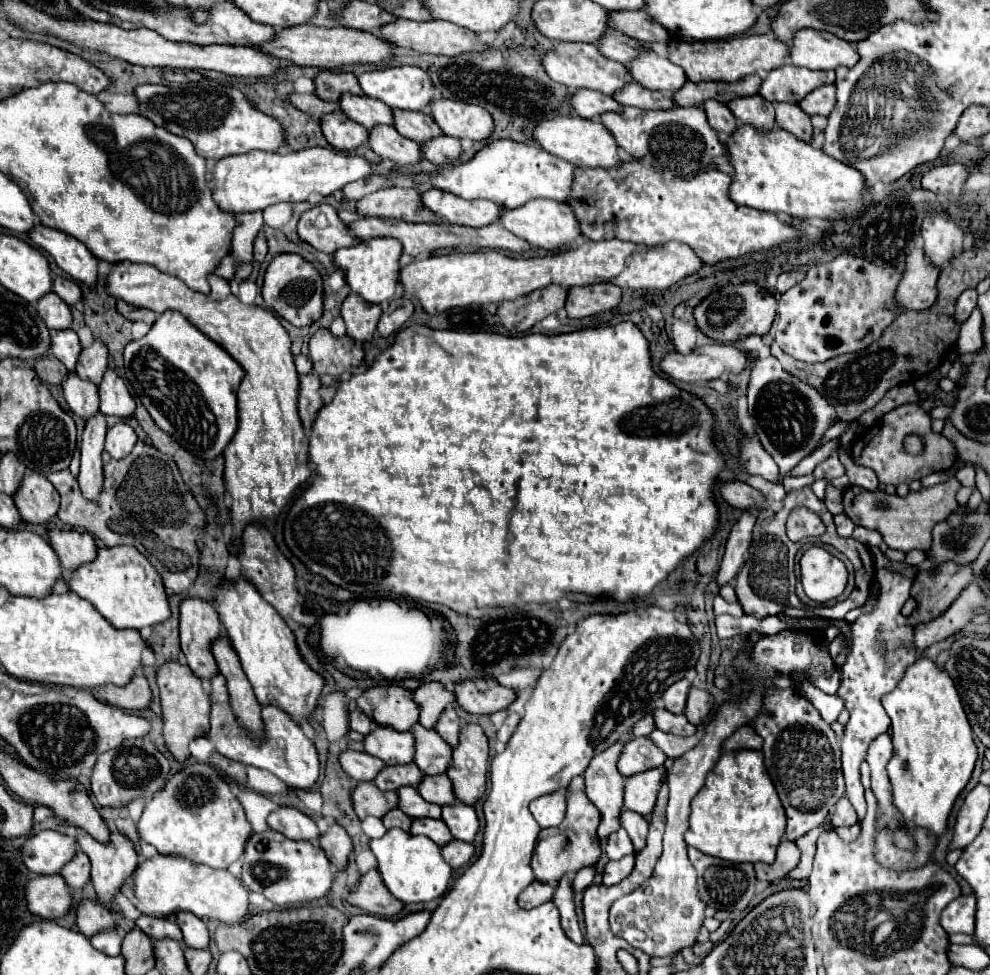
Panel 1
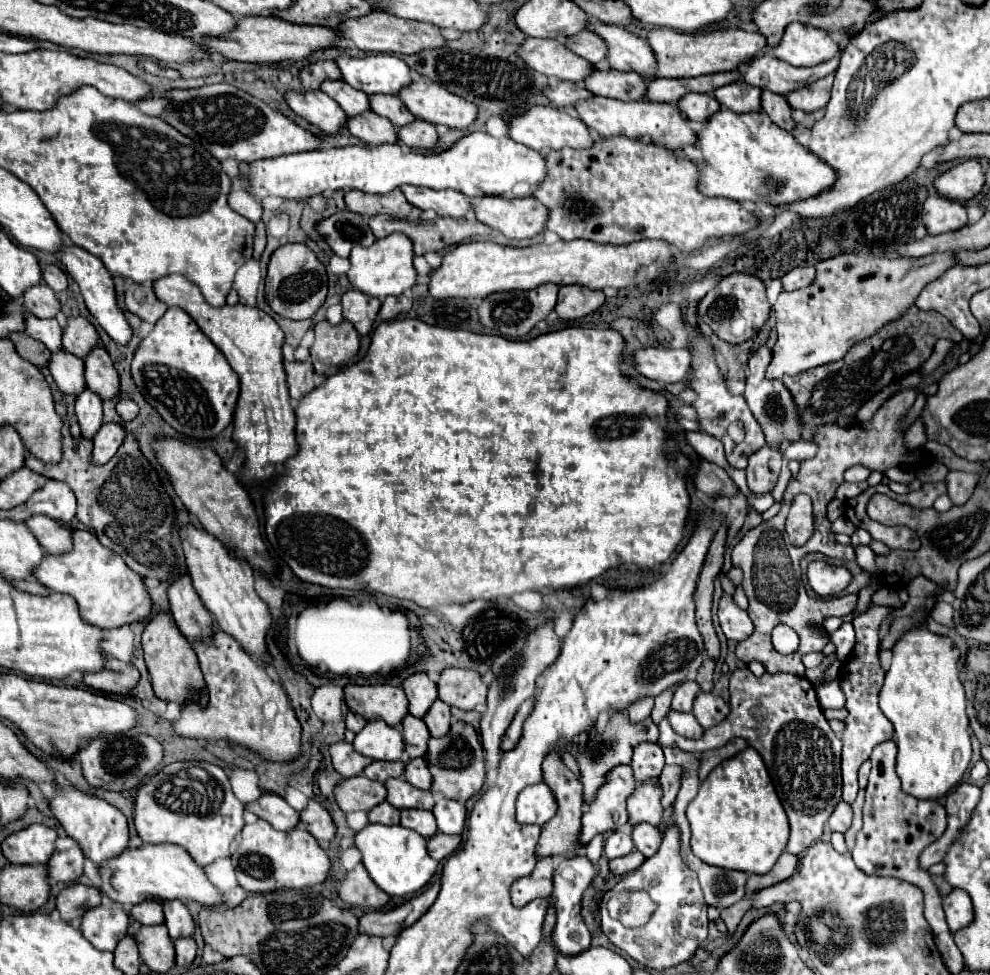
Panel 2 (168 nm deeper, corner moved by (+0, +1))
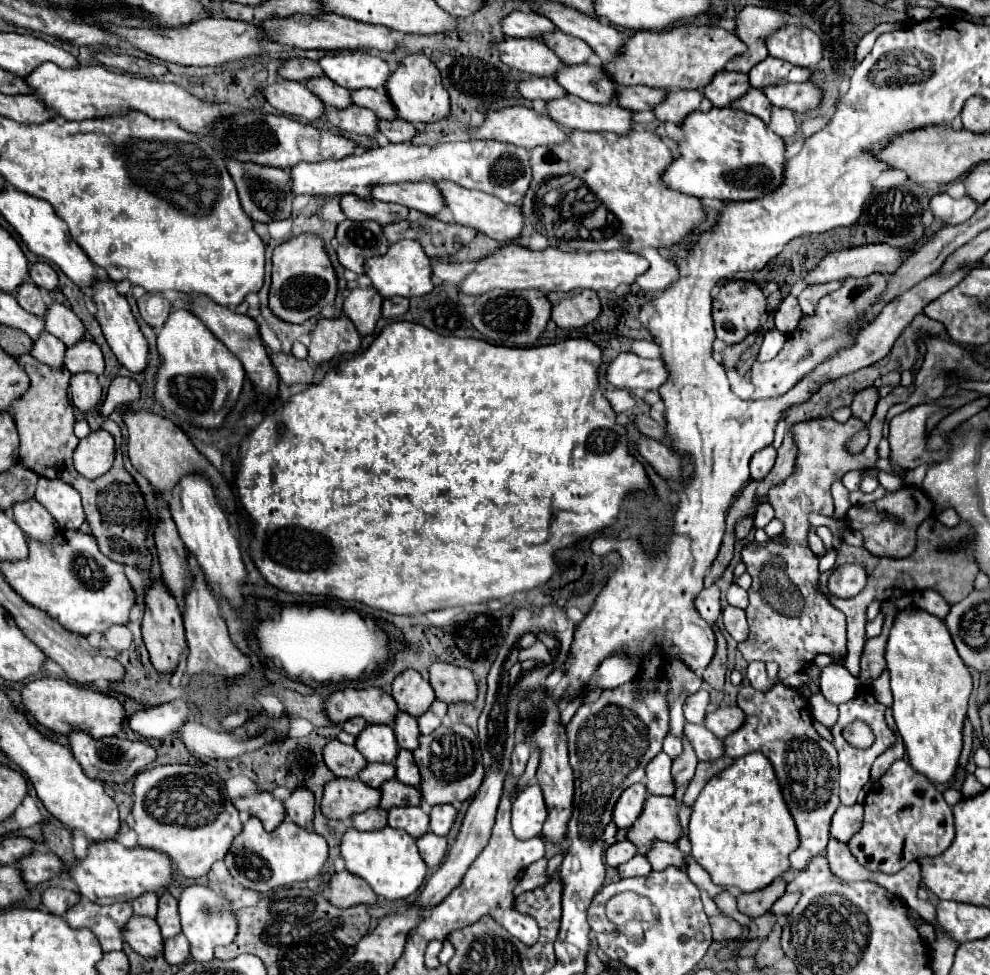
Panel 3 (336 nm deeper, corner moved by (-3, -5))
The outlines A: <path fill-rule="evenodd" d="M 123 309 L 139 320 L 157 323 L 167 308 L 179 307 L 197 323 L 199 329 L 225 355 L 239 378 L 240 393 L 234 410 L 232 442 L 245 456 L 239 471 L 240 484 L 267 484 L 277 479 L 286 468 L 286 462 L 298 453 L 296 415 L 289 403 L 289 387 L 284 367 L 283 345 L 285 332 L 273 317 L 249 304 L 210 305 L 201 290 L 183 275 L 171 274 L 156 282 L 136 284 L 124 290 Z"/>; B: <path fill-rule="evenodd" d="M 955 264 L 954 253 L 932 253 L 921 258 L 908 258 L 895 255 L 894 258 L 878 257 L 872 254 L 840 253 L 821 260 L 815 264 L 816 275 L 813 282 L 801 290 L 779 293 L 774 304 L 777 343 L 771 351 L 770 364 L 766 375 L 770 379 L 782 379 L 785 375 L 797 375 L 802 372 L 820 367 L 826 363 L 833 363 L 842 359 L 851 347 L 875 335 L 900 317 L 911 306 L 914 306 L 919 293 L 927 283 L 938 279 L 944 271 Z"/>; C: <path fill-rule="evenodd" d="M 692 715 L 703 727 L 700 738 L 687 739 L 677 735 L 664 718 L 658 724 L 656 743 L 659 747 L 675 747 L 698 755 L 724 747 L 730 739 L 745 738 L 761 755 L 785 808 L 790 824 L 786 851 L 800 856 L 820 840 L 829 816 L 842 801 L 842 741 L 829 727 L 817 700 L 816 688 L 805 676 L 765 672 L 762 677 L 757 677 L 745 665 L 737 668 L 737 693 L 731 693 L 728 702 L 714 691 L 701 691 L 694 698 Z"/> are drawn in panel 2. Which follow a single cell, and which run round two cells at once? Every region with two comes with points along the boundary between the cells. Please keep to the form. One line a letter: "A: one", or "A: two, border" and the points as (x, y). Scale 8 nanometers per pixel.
A: two, border (152, 284), (151, 288), (155, 295), (167, 307)
B: one
C: two, border (728, 702), (729, 709), (727, 714), (716, 724), (708, 726), (704, 730)

